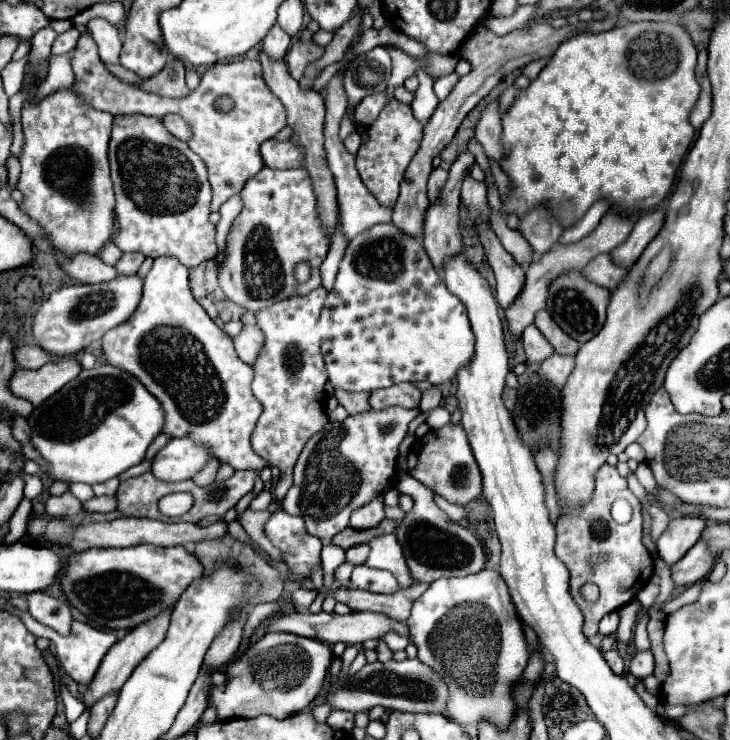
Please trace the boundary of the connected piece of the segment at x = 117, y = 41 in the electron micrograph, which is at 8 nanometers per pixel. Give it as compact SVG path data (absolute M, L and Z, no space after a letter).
M92 19L88 23L88 29L92 33L92 39L98 45L100 59L104 63L118 65L118 53L120 53L120 47L122 47L122 39L120 39L116 27L110 25L106 19Z

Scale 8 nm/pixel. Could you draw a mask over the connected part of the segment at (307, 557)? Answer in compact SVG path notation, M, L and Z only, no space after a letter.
M278 509L266 523L266 535L284 551L284 561L292 573L308 577L310 571L320 565L322 541L306 531L302 517L294 517L284 509Z

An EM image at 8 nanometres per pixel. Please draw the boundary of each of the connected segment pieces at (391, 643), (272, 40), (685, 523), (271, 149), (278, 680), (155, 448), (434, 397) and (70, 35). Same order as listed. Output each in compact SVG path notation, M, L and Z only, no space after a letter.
M388 633L388 635L384 637L384 641L386 641L386 645L388 645L392 651L402 651L402 649L406 649L406 645L408 645L408 637L402 637L402 635L398 635L398 633Z
M274 25L262 41L262 53L278 61L278 59L284 59L286 51L288 51L288 35L278 25Z
M684 515L670 521L666 531L658 539L658 555L666 565L672 565L684 553L696 545L706 521L698 515Z
M274 139L264 141L260 147L260 153L262 153L264 163L272 169L300 167L302 165L300 161L304 157L304 151L298 145L294 145L292 141L274 141Z
M266 633L246 653L228 665L228 681L224 687L210 689L210 705L218 709L218 717L252 719L272 715L284 719L304 711L322 691L324 671L330 669L334 655L322 641L296 637L292 633Z
M160 434L154 439L150 447L148 447L148 453L146 453L146 459L152 459L158 451L164 447L172 438L166 434Z
M430 387L422 393L422 399L420 399L420 411L430 411L430 409L436 409L442 401L442 393L438 387Z
M74 27L68 29L66 33L58 35L58 37L54 39L54 45L52 45L52 55L62 55L62 53L72 51L74 45L78 43L78 37L80 37L80 33L78 33Z

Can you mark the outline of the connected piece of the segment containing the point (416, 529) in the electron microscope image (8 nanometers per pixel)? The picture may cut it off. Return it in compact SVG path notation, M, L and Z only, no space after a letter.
M408 473L398 475L396 487L400 493L406 493L414 499L414 509L406 513L406 519L396 531L396 537L404 549L406 563L416 581L432 583L440 577L466 577L484 569L486 555L482 541L468 527L450 521L448 515L432 501L434 493L428 487L420 485L420 481L410 477Z

